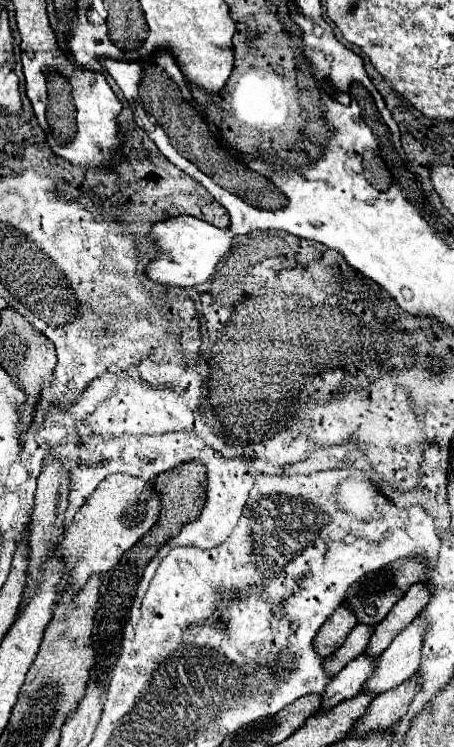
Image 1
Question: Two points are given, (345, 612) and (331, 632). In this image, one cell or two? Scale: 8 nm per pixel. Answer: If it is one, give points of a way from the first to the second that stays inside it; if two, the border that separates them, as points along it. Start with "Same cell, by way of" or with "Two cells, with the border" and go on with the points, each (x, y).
Same cell, by way of (341, 627)

